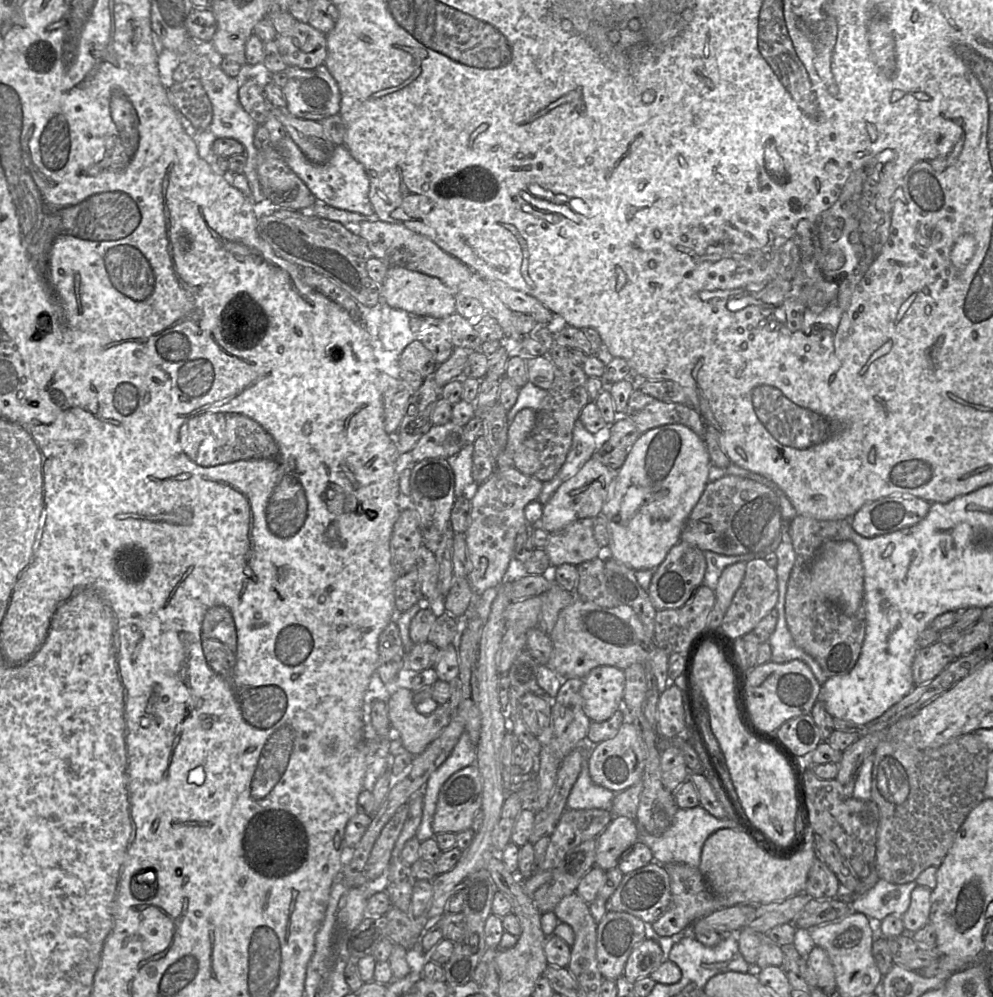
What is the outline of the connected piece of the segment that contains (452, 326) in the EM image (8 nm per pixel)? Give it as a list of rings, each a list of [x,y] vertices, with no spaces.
[[[457,312],[441,319],[438,322],[440,329],[447,334],[453,347],[480,350],[483,343],[469,320]]]

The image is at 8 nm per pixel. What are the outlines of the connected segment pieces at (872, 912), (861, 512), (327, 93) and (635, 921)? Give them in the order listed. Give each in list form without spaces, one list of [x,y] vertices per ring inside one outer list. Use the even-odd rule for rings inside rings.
[[[879,879],[878,882],[869,890],[861,894],[846,893],[843,890],[838,897],[849,901],[852,911],[865,914],[873,922],[880,922],[887,915],[893,914],[903,918],[904,913],[910,905],[911,892],[917,887],[915,881],[905,884],[892,884],[886,880]]]
[[[887,496],[867,502],[850,518],[856,533],[872,538],[912,527],[923,520],[931,503],[914,496]]]
[[[325,64],[314,69],[288,66],[283,72],[288,77],[287,84],[281,88],[288,113],[317,122],[340,115],[340,90]]]
[[[608,910],[597,924],[596,955],[603,978],[616,981],[621,977],[634,947],[649,935],[650,928],[641,919]]]

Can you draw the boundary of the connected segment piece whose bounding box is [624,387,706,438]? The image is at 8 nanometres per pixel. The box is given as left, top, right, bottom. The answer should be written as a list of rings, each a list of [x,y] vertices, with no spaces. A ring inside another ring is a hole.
[[[637,387],[629,397],[624,415],[635,423],[640,434],[666,424],[683,424],[702,438],[706,431],[701,415],[690,405],[658,400]]]

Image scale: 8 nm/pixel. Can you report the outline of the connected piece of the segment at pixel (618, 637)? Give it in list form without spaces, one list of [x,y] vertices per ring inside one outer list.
[[[574,594],[573,601],[561,610],[549,635],[553,651],[546,664],[562,679],[581,678],[598,666],[614,666],[622,670],[632,664],[649,664],[661,694],[674,683],[668,673],[668,657],[654,639],[650,639],[634,610],[624,604],[602,607]]]

